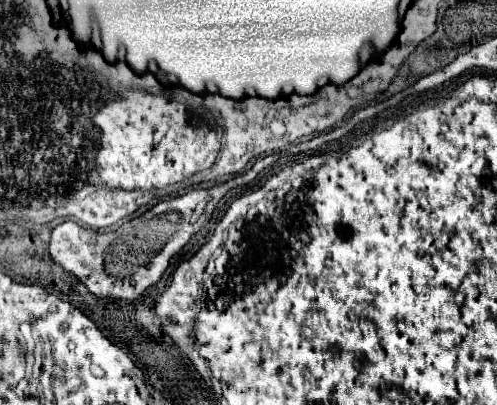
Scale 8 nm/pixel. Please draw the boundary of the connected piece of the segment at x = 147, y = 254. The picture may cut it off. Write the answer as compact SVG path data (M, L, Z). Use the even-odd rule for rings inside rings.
M276 153L266 155L262 159L258 159L254 163L254 167L246 173L238 175L227 183L220 183L212 189L198 189L198 191L190 191L186 195L168 199L168 201L160 201L158 205L154 205L152 209L148 209L144 215L134 217L130 221L126 221L120 229L116 231L108 231L108 233L100 233L88 227L80 227L74 221L64 221L60 225L54 227L52 231L52 241L50 241L50 255L56 263L60 263L66 271L70 271L72 275L76 275L88 289L90 293L98 295L98 297L114 297L114 299L136 299L138 295L142 295L150 285L158 283L158 279L162 277L162 273L168 267L168 261L172 259L174 253L178 253L194 233L198 233L202 227L208 225L212 213L216 209L216 205L220 203L220 199L232 188L242 185L242 187L252 187L252 177L256 177L256 173L260 173L260 169L264 169L264 165L268 165L268 161L276 161Z

